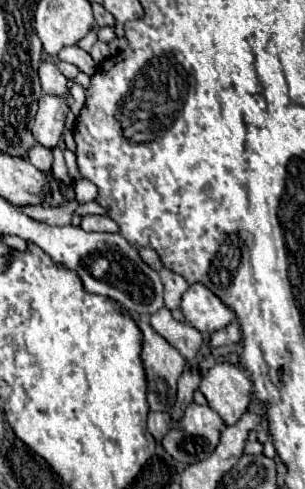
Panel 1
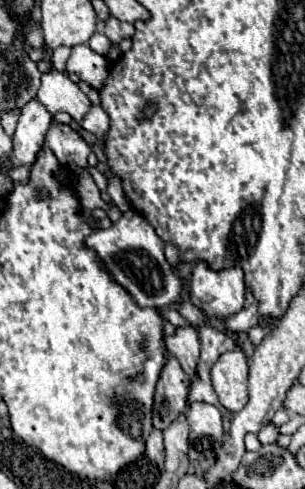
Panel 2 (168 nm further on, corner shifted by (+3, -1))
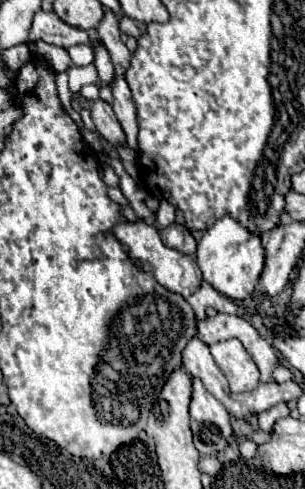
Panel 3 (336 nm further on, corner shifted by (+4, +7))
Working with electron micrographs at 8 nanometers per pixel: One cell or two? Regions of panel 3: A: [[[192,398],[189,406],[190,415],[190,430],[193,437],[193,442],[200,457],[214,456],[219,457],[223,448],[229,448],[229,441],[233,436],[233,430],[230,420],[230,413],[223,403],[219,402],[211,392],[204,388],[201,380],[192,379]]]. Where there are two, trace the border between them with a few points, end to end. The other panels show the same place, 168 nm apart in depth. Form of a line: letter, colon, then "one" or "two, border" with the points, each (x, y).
A: one

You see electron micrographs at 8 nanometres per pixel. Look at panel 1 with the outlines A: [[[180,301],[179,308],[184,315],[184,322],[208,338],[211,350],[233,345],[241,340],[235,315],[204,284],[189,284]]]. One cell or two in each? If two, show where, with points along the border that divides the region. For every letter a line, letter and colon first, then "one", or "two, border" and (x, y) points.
A: two, border (234, 321), (212, 332), (207, 337)

